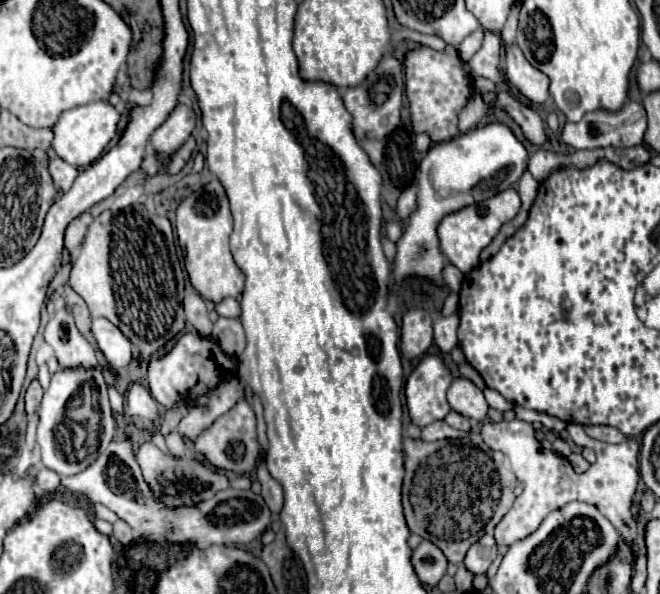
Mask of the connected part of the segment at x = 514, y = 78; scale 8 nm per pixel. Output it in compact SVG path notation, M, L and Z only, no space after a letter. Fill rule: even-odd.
M511 46L505 52L505 74L507 80L531 102L543 104L549 98L549 76L545 76L541 70L533 68L523 52L517 46Z

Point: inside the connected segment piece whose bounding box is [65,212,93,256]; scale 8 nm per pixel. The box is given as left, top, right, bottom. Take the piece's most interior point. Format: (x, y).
(75, 232)

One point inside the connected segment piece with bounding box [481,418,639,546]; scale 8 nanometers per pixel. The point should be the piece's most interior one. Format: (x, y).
(548, 483)

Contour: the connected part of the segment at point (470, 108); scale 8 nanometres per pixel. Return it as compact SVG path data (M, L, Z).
M474 90L465 108L463 108L463 112L459 114L459 130L465 134L471 128L475 128L485 118L485 112L487 112L487 108L483 106L481 94Z

